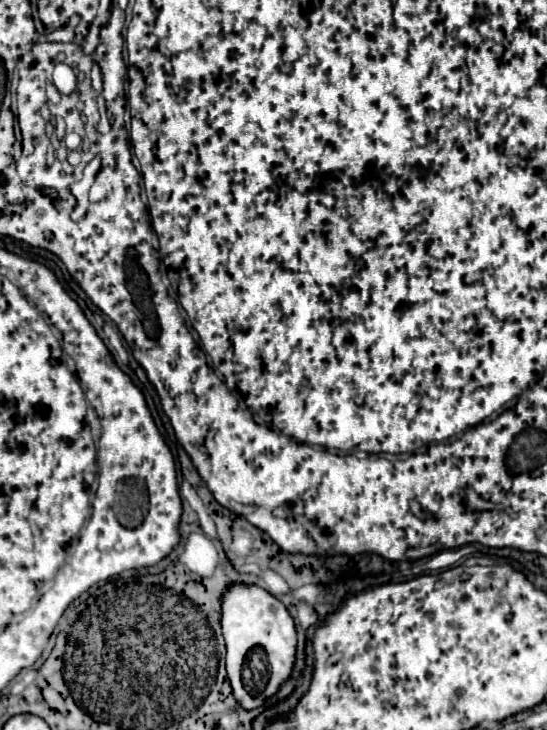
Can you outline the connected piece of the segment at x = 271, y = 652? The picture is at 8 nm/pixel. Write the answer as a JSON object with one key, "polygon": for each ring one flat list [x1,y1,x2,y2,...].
{"polygon":[[229,584,221,596,221,624,227,644,227,678,233,694,245,710,257,708,273,696,293,670,297,632,287,608,267,590,255,584]]}

